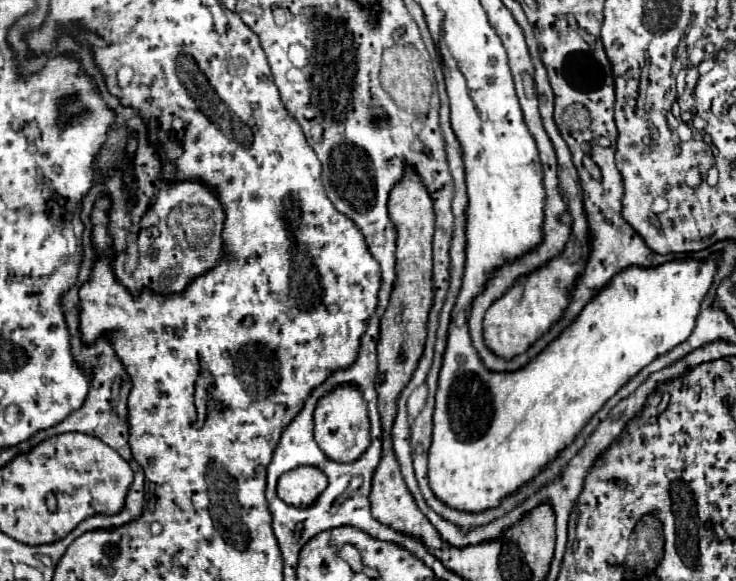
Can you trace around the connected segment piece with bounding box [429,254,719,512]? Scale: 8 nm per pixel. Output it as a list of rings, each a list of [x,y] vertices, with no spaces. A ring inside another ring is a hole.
[[[709,254],[705,260],[683,258],[655,268],[625,268],[585,304],[579,316],[551,344],[515,372],[491,372],[485,368],[471,344],[467,324],[461,328],[451,324],[439,372],[433,412],[433,442],[429,448],[429,486],[435,496],[453,508],[479,512],[497,506],[503,496],[529,482],[547,462],[573,442],[589,418],[629,378],[633,378],[655,356],[669,352],[689,338],[701,302],[717,272],[717,258],[717,254]]]

